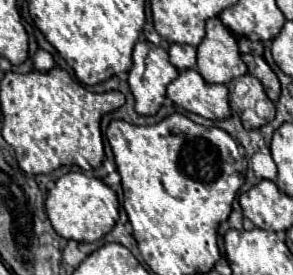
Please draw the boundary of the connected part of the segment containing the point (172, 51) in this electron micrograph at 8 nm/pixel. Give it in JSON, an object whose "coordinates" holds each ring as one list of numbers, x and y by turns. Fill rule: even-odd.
{"coordinates":[[171,44,169,48,169,62,177,70,189,70,197,64,197,48,187,44]]}

